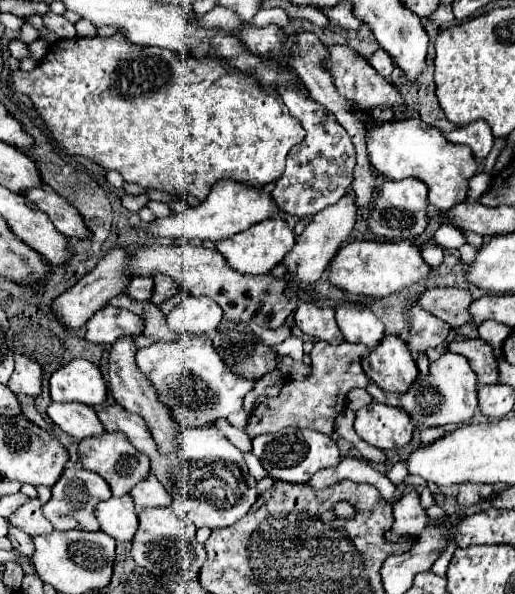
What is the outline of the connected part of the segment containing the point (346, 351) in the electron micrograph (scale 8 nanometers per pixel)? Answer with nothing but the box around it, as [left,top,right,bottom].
[247,341,369,437]

